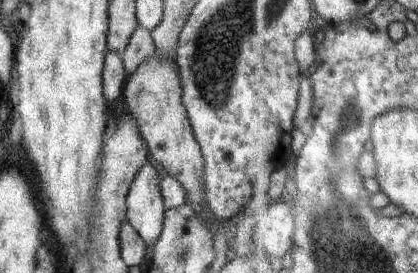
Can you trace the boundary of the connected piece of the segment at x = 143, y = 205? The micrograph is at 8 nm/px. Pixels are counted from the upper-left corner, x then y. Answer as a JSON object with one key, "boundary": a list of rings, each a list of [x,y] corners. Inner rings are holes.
{"boundary":[[[151,160],[135,175],[126,198],[126,220],[146,246],[154,246],[162,231],[166,206],[160,193],[163,172]]]}

